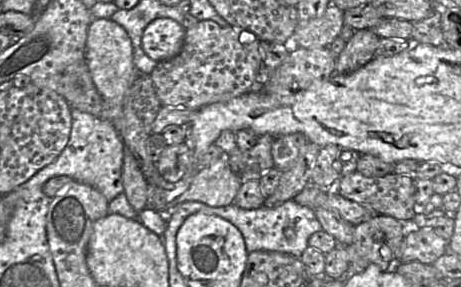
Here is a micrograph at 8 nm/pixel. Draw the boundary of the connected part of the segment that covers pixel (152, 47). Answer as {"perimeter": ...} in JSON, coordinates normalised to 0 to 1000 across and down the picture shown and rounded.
{"perimeter":[[[341,63],[312,101],[306,164],[334,213],[349,216],[380,199],[399,143],[399,94],[369,63]]]}

